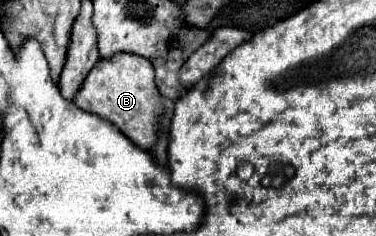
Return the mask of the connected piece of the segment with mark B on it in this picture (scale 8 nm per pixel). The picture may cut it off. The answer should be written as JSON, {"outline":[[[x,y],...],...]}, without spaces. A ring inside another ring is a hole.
{"outline":[[[116,53],[110,59],[100,59],[76,93],[74,103],[88,113],[112,121],[132,143],[144,151],[150,151],[156,145],[158,131],[166,119],[166,105],[156,87],[152,63],[132,53]]]}

